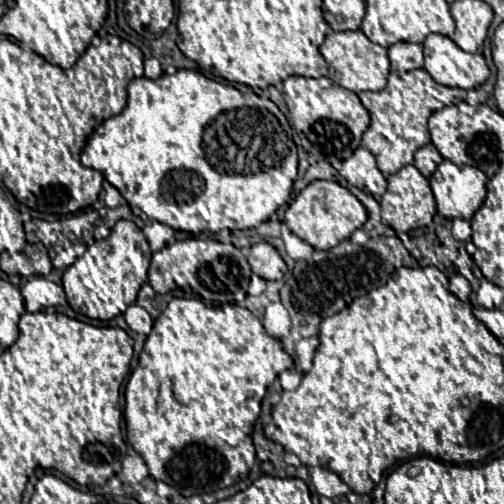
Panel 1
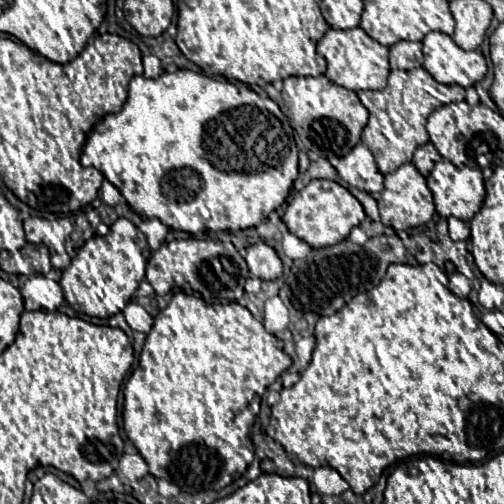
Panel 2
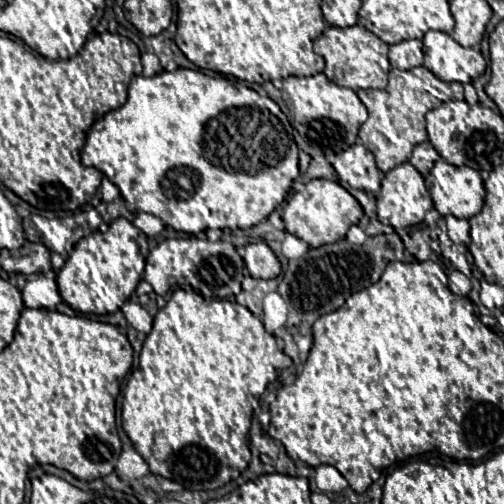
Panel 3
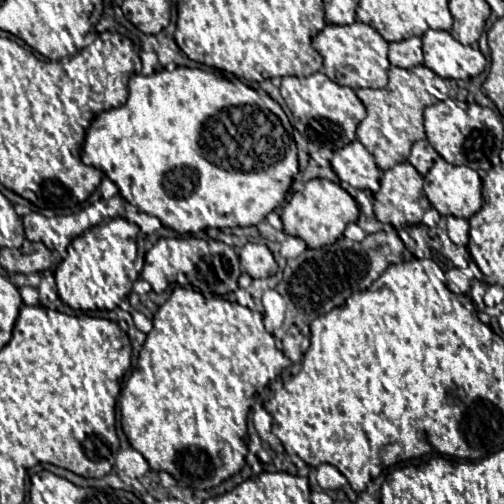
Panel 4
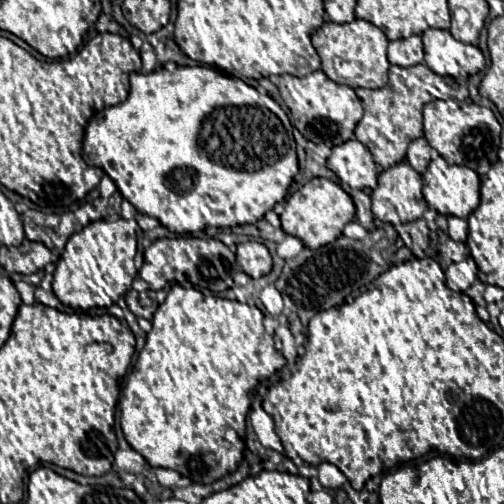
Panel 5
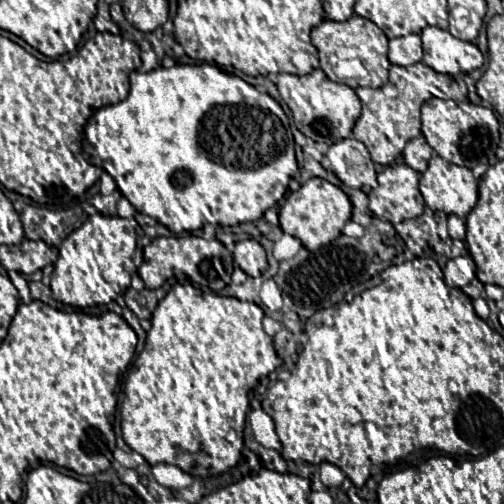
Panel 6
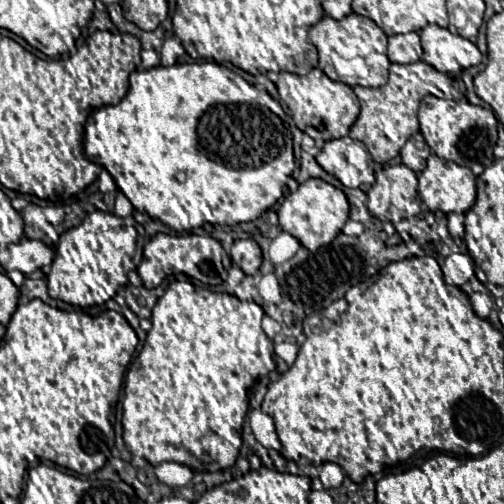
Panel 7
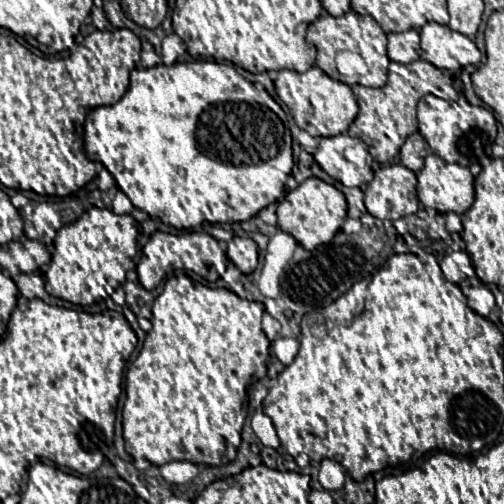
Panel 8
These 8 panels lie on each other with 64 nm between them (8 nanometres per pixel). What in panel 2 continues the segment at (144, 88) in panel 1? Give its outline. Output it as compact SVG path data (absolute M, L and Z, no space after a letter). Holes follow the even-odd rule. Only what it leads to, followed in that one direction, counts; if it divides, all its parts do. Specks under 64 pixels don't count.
M176 70L174 74L160 74L158 78L146 78L146 76L134 76L130 80L130 88L128 88L128 100L124 104L124 108L118 114L108 114L102 122L96 124L96 128L92 130L92 134L86 140L86 146L80 156L80 163L84 167L94 167L100 170L118 190L120 194L126 198L126 202L130 204L130 208L146 218L158 218L160 222L164 222L168 228L172 230L184 230L190 234L198 234L198 232L218 232L218 230L246 230L252 226L258 226L260 222L264 222L278 206L284 204L284 200L290 194L292 182L298 176L298 148L294 138L290 138L280 120L270 114L264 106L264 100L252 92L246 90L246 94L242 94L238 90L238 86L234 86L232 82L220 82L214 78L208 78L200 72L192 72L192 70Z

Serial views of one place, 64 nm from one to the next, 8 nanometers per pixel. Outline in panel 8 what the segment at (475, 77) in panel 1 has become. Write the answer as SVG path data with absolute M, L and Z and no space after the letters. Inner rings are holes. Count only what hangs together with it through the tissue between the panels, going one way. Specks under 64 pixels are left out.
M428 22L420 30L420 56L442 70L460 70L468 64L480 62L480 50L476 44L460 32L452 32L448 26Z

